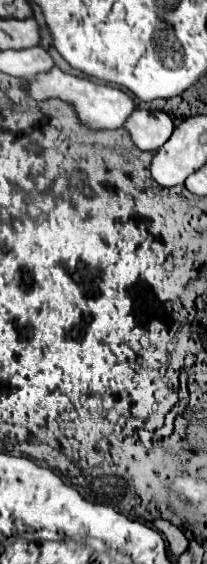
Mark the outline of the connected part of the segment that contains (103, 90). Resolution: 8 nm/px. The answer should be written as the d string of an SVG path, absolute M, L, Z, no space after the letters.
M53 68L47 74L37 74L29 80L27 84L29 94L35 100L45 100L45 98L61 98L65 102L75 104L75 110L79 114L79 118L89 124L91 128L119 128L125 124L127 116L133 114L135 110L135 102L131 100L129 94L125 94L123 90L115 88L115 86L107 86L107 84L93 84L91 80L85 78L77 78L77 76L69 76L65 72L61 72L59 68Z

